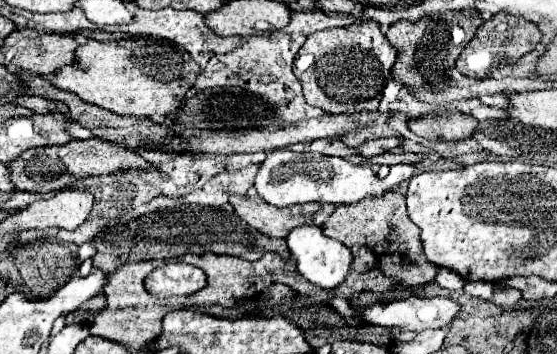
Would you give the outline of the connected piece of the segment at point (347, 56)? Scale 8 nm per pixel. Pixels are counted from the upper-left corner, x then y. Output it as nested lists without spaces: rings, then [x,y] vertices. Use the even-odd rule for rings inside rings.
[[[356,21],[352,27],[342,29],[326,29],[320,33],[314,33],[306,39],[306,43],[300,49],[300,61],[294,69],[294,75],[300,79],[306,103],[320,107],[326,113],[358,113],[358,111],[372,111],[378,109],[378,103],[382,99],[382,89],[390,81],[390,71],[396,61],[396,49],[388,43],[384,33],[380,31],[380,25],[376,21]]]

